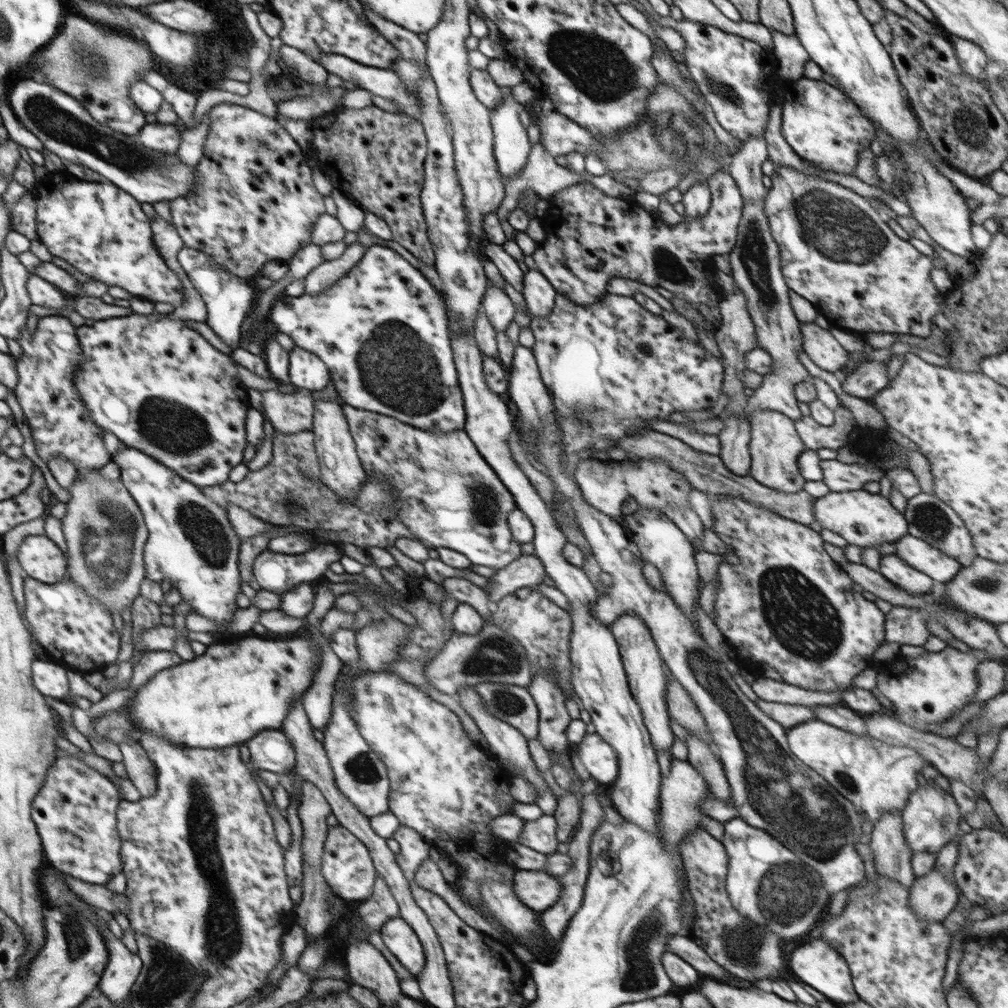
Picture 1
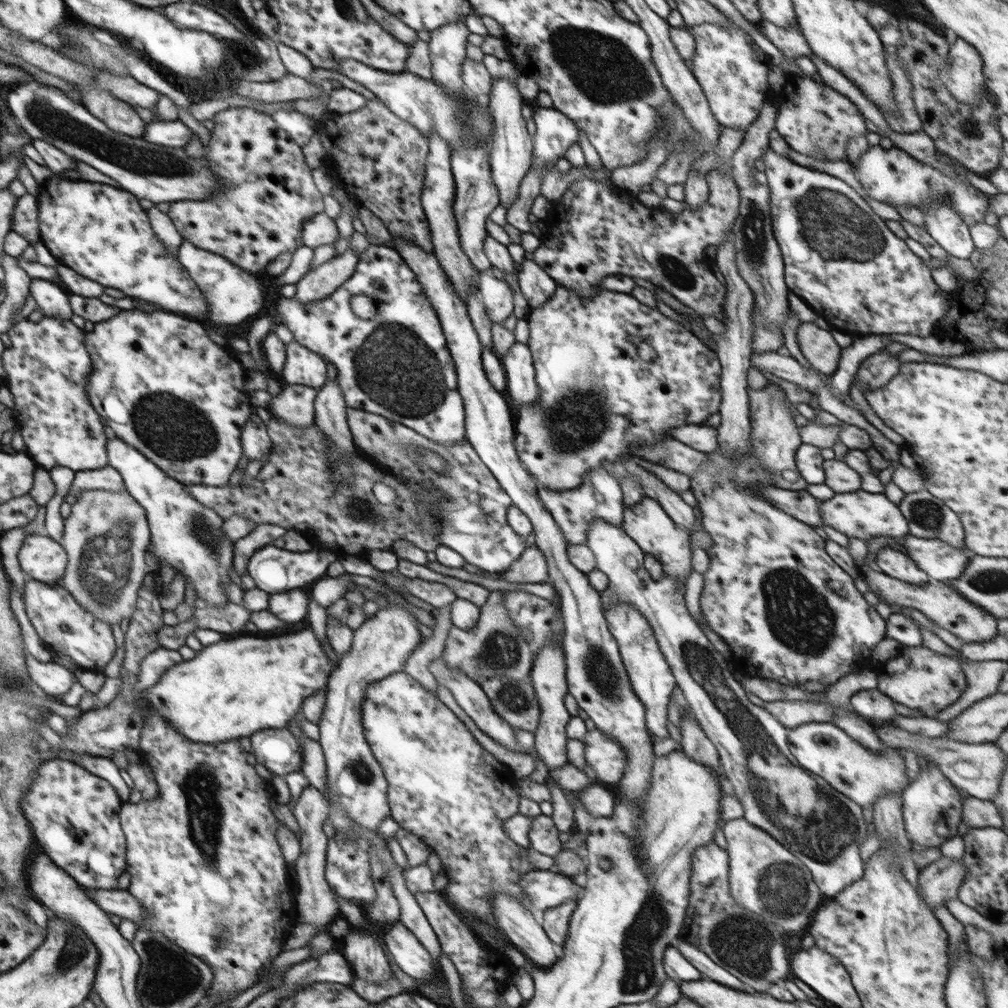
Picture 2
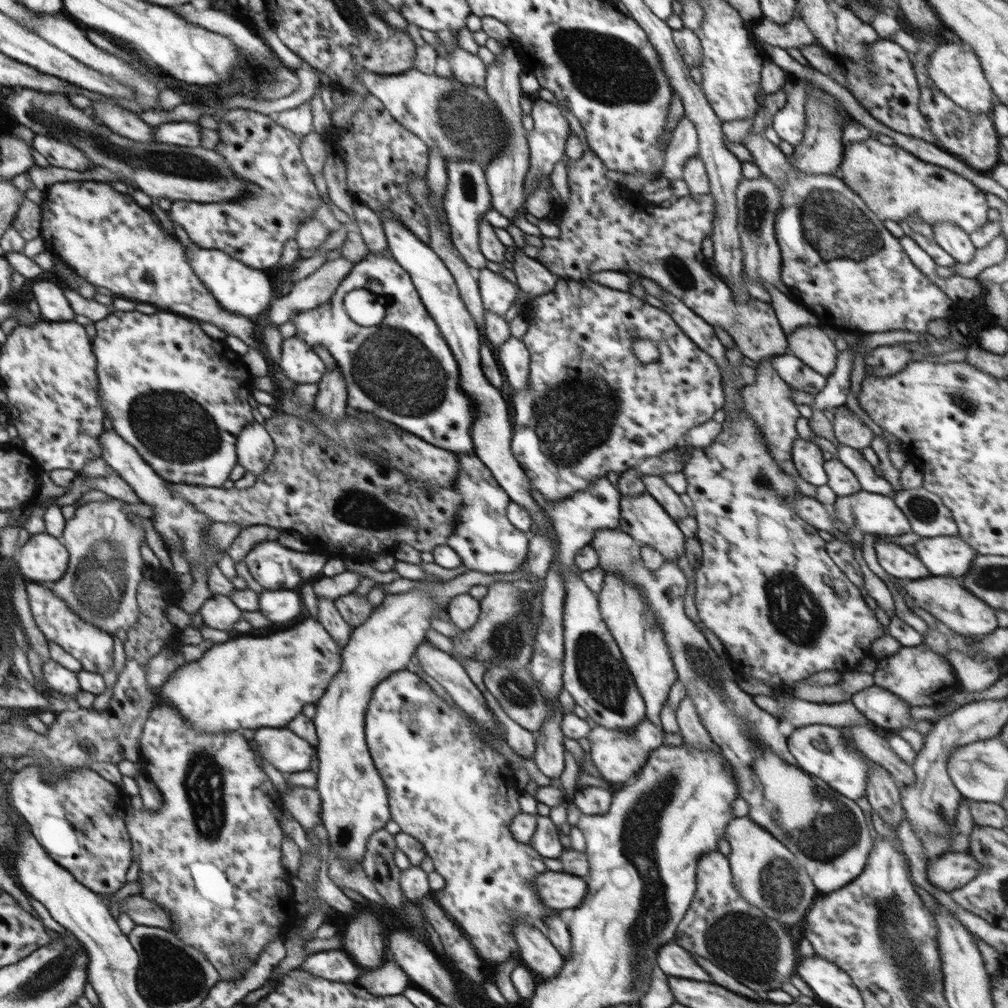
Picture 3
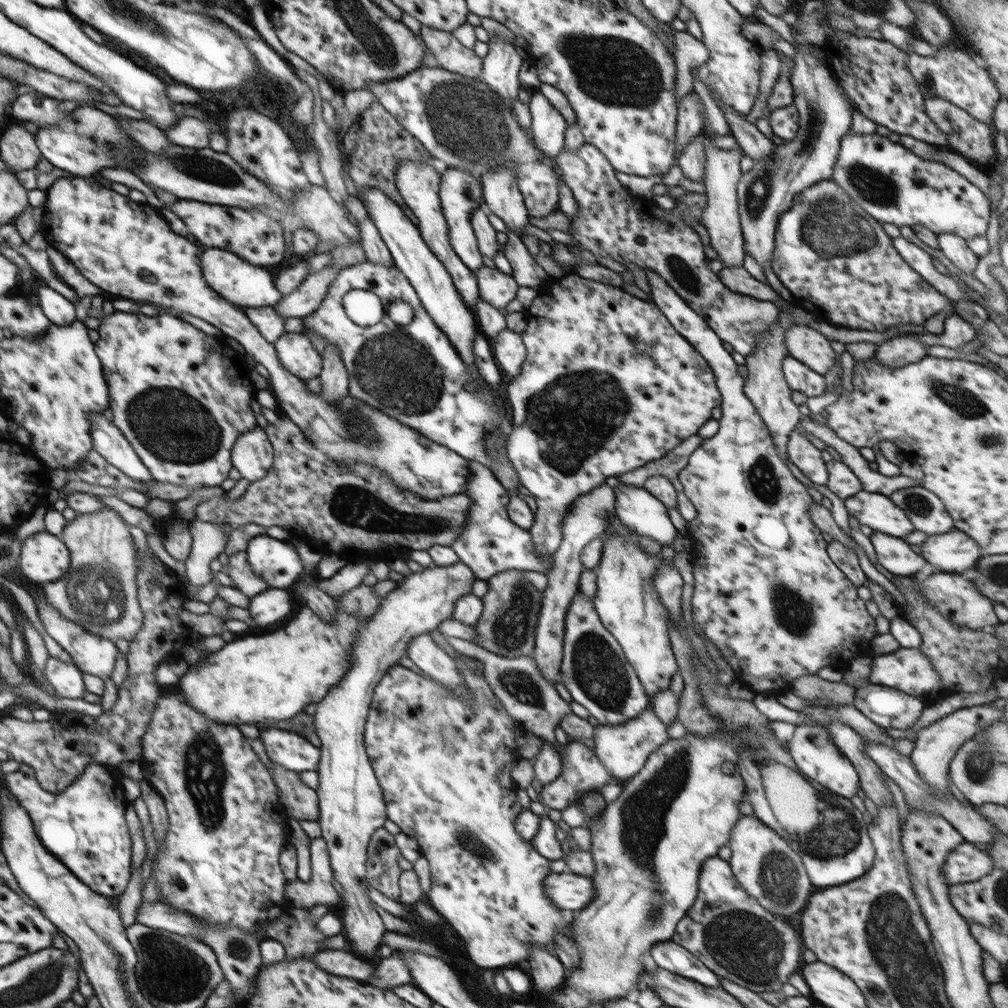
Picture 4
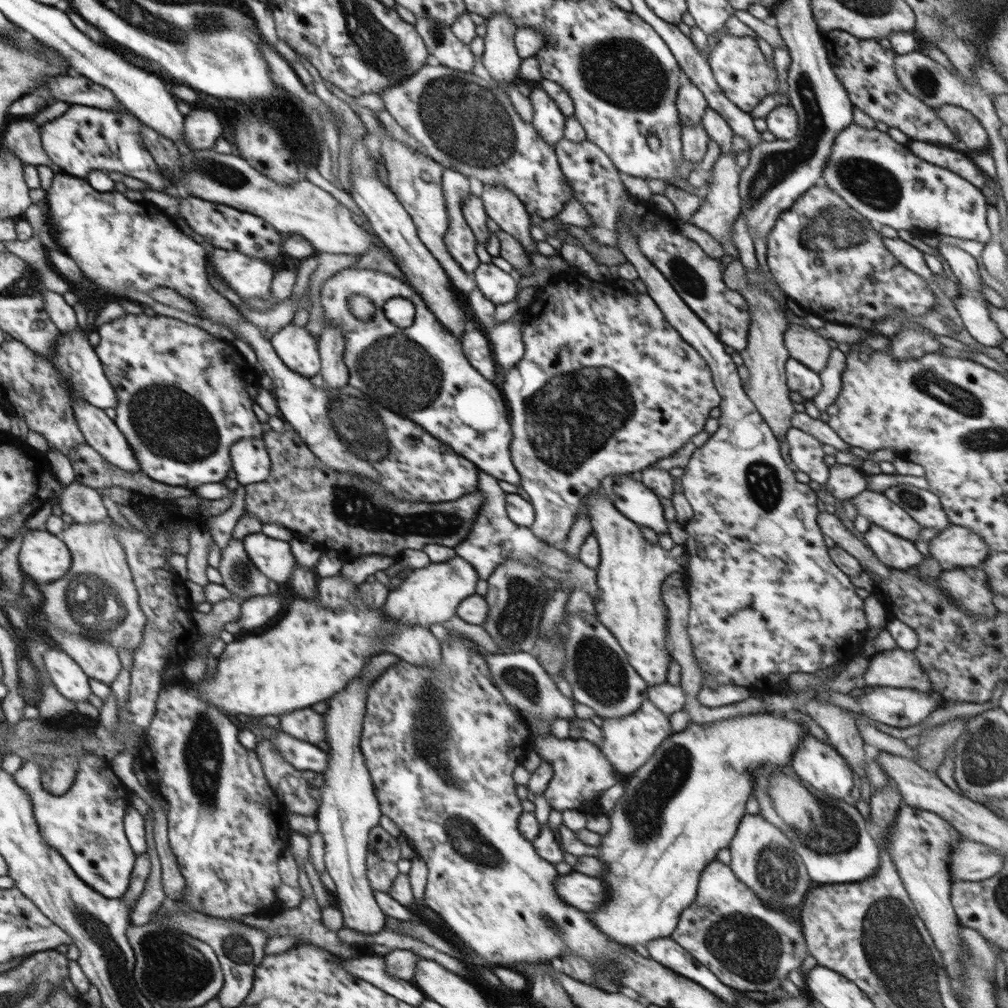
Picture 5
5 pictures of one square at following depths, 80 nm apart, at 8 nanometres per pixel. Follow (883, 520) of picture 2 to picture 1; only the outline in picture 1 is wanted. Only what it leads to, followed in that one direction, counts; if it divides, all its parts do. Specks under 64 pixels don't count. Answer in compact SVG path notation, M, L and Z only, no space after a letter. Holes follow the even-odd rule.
M863 488L846 492L830 491L825 496L815 498L813 503L818 524L840 535L848 545L862 549L879 547L884 543L896 543L902 536L909 535L906 517L880 493L870 494L870 491Z

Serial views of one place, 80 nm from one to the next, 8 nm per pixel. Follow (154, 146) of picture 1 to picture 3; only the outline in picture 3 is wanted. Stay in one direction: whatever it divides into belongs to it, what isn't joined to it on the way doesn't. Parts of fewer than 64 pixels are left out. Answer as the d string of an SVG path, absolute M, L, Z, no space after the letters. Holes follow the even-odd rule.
M170 122L154 127L158 143L180 147L201 147L200 126L192 122Z

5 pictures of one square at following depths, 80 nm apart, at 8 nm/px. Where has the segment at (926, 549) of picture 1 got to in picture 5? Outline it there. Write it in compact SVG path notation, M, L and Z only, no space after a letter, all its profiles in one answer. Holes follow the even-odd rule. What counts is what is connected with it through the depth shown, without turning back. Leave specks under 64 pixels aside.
M950 524L929 541L930 557L946 569L980 568L993 553L984 539L965 526Z

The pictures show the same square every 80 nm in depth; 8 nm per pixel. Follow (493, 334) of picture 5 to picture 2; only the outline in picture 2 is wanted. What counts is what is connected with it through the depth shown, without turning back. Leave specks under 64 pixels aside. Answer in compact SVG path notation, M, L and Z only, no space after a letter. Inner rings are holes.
M514 342L506 356L501 358L510 396L518 404L531 404L540 396L540 389L535 379L533 356L527 344Z

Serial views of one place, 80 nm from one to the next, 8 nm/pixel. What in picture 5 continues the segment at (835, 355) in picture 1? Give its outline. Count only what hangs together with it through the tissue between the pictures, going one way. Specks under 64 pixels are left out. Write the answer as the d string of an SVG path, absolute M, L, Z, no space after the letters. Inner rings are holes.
M790 324L784 332L783 342L792 358L817 373L826 368L833 349L826 338L801 325Z

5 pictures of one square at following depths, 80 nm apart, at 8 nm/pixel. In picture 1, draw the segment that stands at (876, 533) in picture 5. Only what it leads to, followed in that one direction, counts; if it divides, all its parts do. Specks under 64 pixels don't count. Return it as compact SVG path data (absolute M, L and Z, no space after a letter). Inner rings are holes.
M896 554L882 556L877 572L882 574L890 583L896 585L896 587L910 594L931 592L932 585L934 584L932 578L911 568Z

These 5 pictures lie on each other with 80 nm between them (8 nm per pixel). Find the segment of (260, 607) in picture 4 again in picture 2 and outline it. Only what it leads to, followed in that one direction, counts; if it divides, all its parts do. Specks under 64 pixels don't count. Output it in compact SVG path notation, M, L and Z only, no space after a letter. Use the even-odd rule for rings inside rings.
M308 587L293 589L268 596L268 612L282 622L299 623L308 615Z

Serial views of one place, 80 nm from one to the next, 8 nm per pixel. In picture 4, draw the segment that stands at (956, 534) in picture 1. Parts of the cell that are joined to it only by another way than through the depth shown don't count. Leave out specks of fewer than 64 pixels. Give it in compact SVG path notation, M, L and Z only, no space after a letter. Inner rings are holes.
M918 486L898 489L889 497L906 513L915 530L925 532L927 535L938 535L955 528L944 503L937 494L927 488Z

